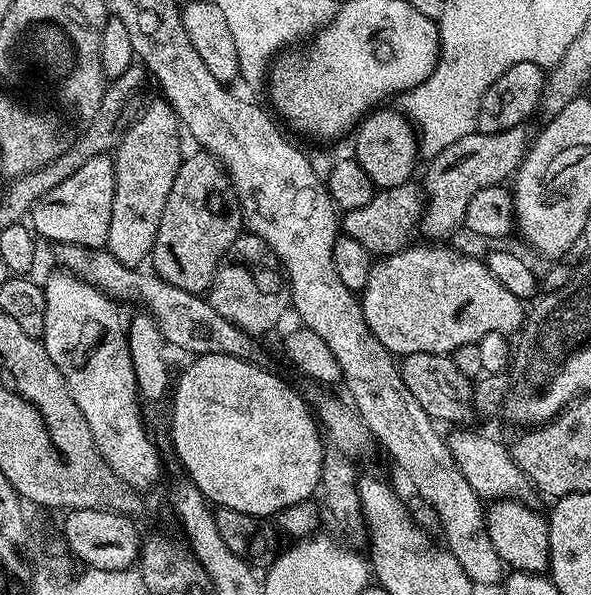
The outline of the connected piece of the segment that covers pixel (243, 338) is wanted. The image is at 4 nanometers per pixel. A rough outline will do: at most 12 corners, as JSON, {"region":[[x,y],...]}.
{"region":[[56,244],[56,266],[136,301],[172,350],[258,358],[206,296],[131,269],[105,247]]}

